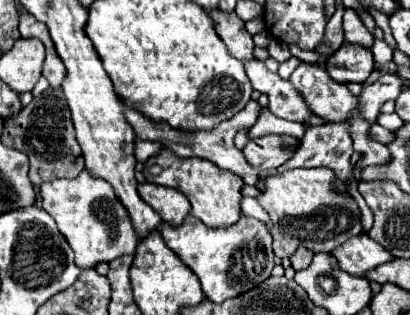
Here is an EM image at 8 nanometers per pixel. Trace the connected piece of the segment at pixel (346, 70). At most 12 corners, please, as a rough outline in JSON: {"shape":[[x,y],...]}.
{"shape":[[344,42],[326,62],[332,80],[366,82],[372,52]]}

